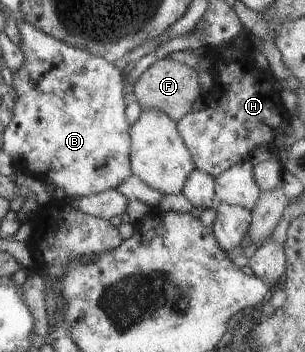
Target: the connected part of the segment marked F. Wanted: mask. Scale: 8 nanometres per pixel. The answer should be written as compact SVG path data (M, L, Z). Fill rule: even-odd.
M167 57L154 61L133 83L132 93L136 97L138 107L141 111L154 108L162 110L177 122L185 113L190 112L192 103L200 98L200 85L196 73L194 68Z

